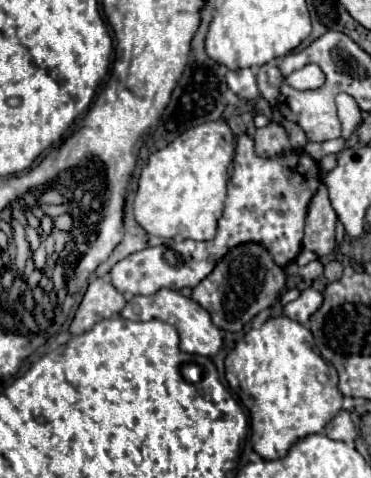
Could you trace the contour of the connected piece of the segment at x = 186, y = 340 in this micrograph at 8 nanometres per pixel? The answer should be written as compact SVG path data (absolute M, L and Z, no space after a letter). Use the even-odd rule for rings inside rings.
M161 289L161 293L155 293L151 297L133 297L127 303L127 307L121 311L121 315L125 319L131 319L131 321L159 319L159 321L165 321L165 323L173 325L177 329L179 337L181 337L181 349L185 353L197 353L197 355L213 357L223 343L221 331L211 323L209 313L205 309L201 309L201 305L197 305L189 297L183 297L181 293L171 291L171 289ZM139 309L141 309L141 313L139 313Z

